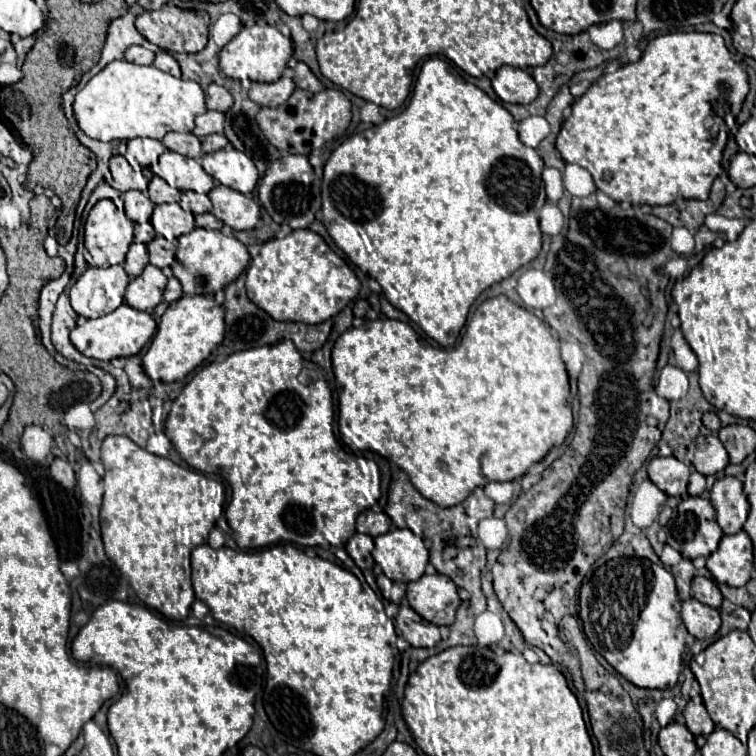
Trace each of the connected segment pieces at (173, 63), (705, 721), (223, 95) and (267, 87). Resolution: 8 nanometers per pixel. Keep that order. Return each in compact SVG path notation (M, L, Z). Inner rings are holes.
M160 51L160 53L156 55L156 59L154 59L154 65L156 65L158 69L174 75L174 77L182 77L182 75L180 75L180 65L178 65L178 61L176 61L168 51Z
M700 697L690 699L686 709L684 709L684 719L686 719L686 727L694 733L694 735L704 735L708 737L714 731L714 723L702 703Z
M210 85L206 89L206 107L226 113L232 107L232 95L222 85Z
M280 77L274 83L252 83L248 97L260 107L278 107L292 95L294 89L296 85L292 79Z

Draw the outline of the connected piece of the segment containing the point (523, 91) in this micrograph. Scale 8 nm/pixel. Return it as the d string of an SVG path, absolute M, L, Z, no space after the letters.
M500 67L492 79L496 95L506 103L532 103L538 97L538 85L530 73L516 67Z

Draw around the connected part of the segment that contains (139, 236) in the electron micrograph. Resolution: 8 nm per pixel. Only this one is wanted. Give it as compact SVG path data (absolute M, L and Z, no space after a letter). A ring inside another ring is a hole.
M150 222L135 224L134 242L148 244L156 237L156 232Z

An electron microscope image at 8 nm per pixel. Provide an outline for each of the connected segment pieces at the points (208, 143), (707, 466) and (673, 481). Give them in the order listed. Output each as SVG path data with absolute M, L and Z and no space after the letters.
M216 133L216 135L206 135L202 141L202 151L204 153L212 153L218 149L224 149L228 145L228 139L224 137L224 133Z
M700 435L696 439L692 465L702 475L720 473L728 465L728 453L716 435Z
M654 457L648 463L648 477L666 495L686 497L690 465L676 457Z

